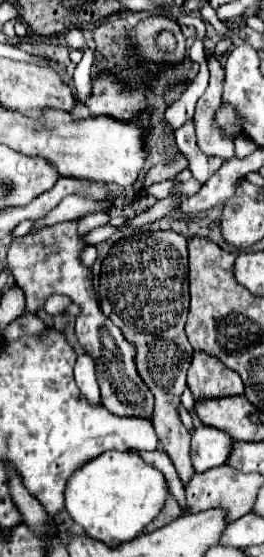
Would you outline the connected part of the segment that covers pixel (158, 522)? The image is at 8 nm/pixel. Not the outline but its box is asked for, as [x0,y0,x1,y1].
[147,491,181,531]

